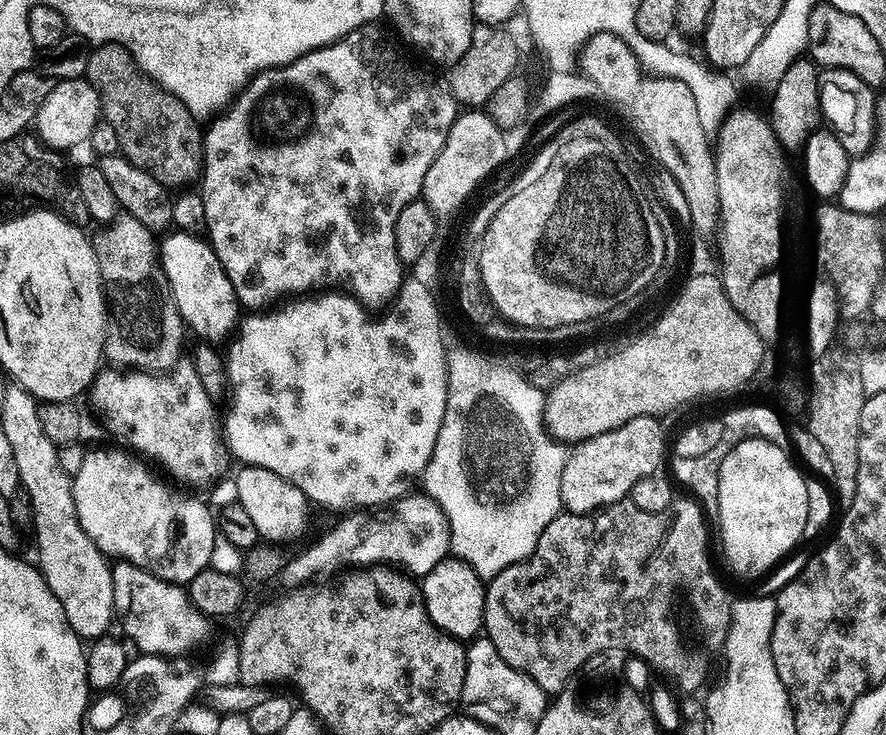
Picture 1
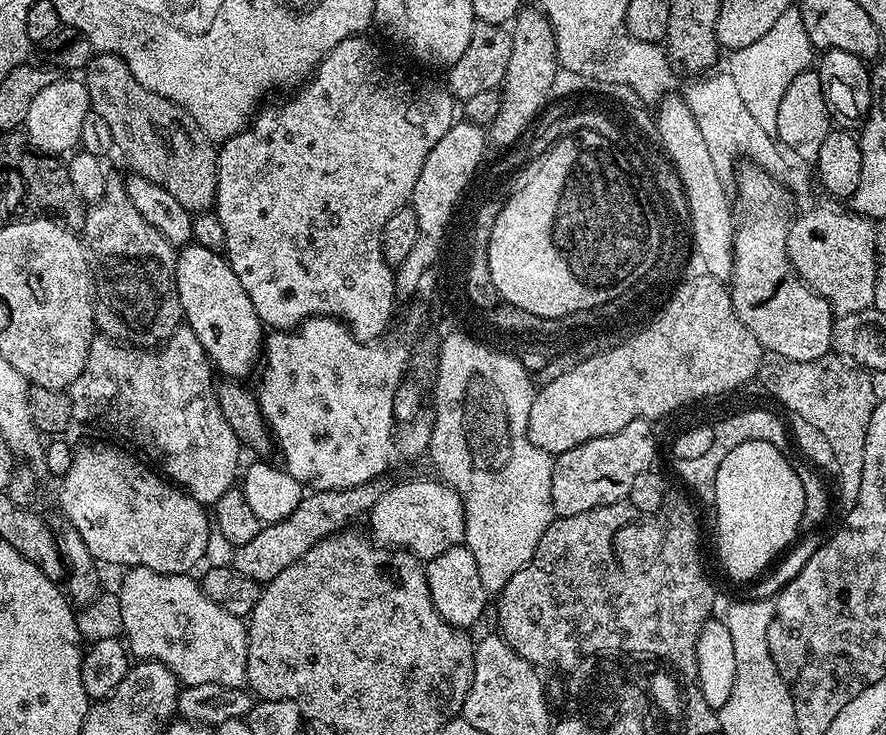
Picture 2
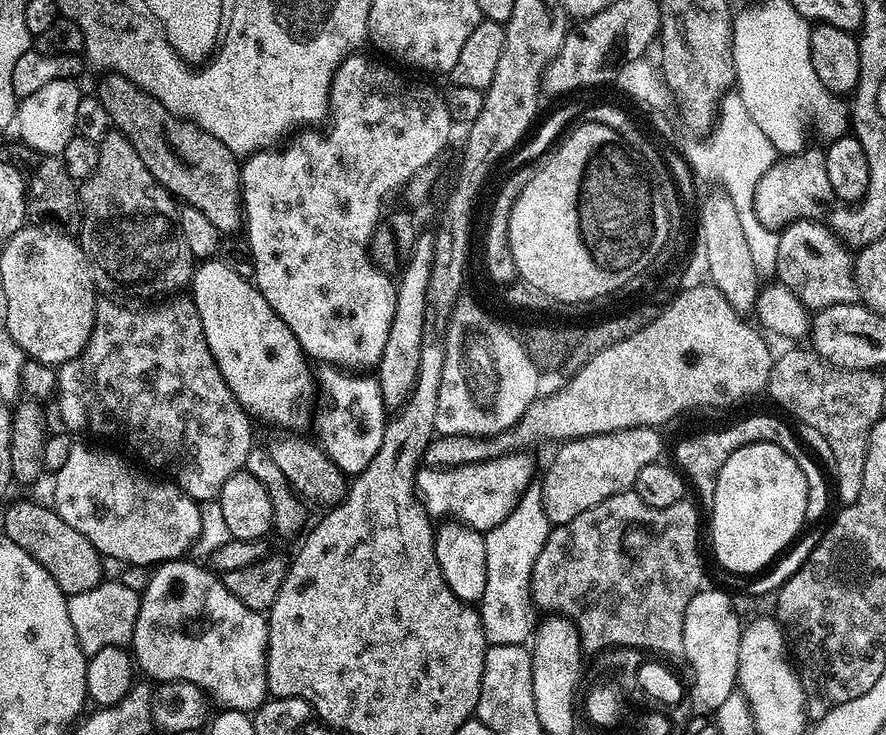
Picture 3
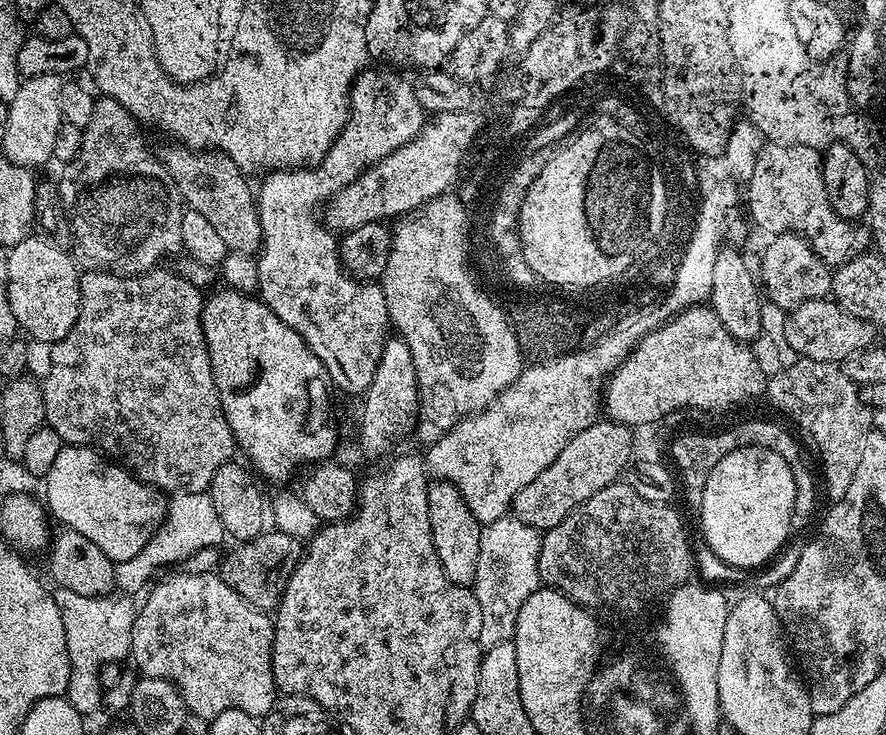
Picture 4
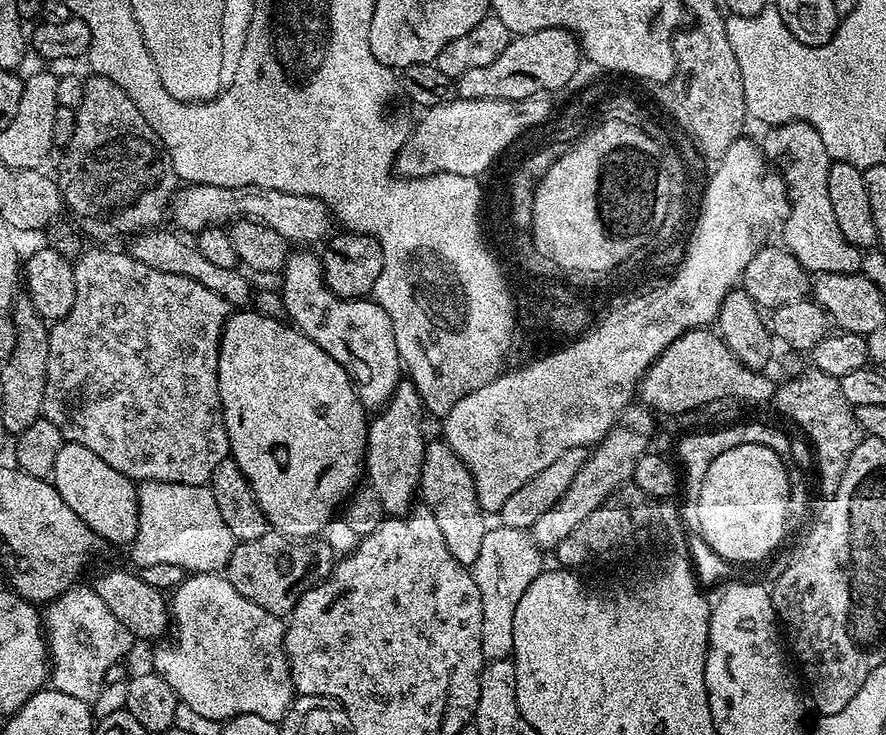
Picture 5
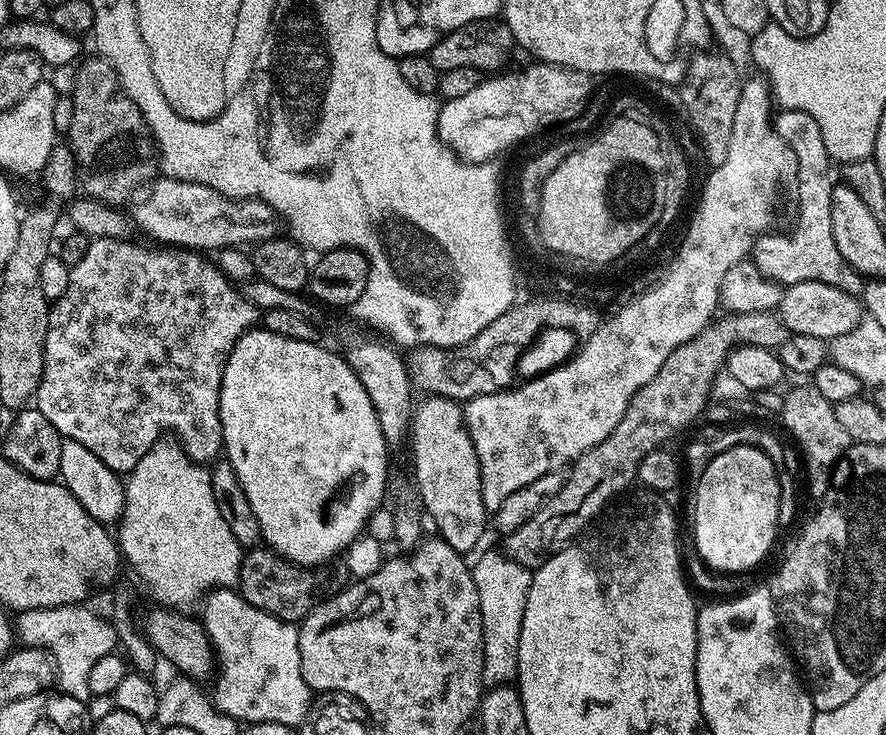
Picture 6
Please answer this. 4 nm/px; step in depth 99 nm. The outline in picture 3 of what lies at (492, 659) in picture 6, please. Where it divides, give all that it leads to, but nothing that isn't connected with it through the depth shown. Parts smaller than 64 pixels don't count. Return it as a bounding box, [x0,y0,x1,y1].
[478,494,550,642]

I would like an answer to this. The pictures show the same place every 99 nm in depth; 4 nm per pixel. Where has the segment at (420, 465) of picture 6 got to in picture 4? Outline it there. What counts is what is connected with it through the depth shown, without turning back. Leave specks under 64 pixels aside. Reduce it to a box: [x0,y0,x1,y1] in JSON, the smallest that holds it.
[428,479,482,585]

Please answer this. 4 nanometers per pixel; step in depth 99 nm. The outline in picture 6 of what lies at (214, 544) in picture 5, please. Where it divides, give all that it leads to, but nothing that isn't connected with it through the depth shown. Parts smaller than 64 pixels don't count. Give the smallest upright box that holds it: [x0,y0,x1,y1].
[118,438,242,610]

